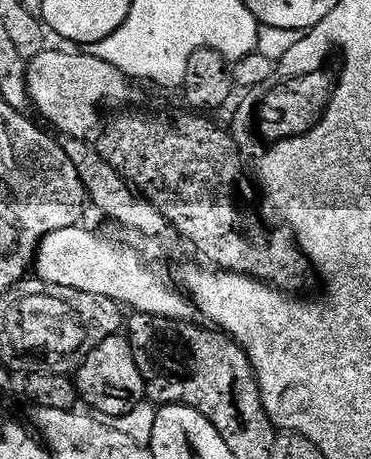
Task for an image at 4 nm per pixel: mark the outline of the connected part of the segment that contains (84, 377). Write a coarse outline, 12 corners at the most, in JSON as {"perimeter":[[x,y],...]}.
{"perimeter":[[123,334],[104,338],[74,375],[81,402],[108,419],[143,402]]}

